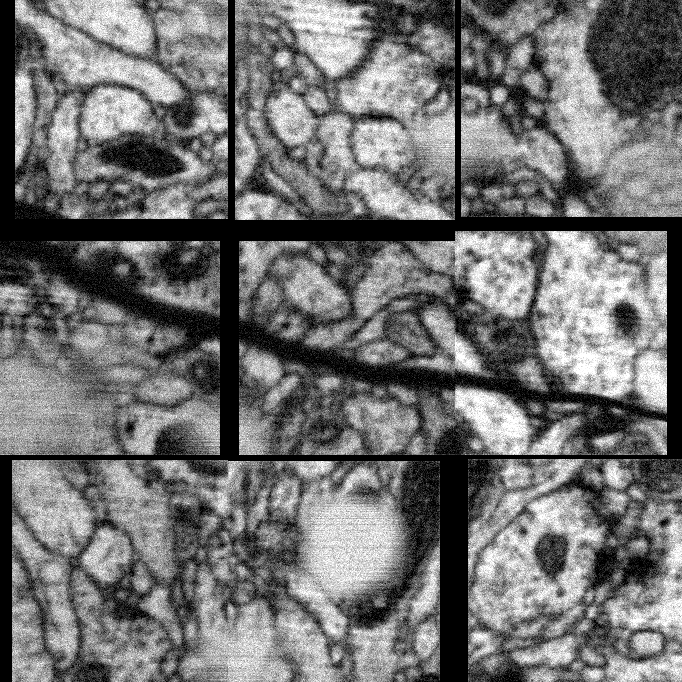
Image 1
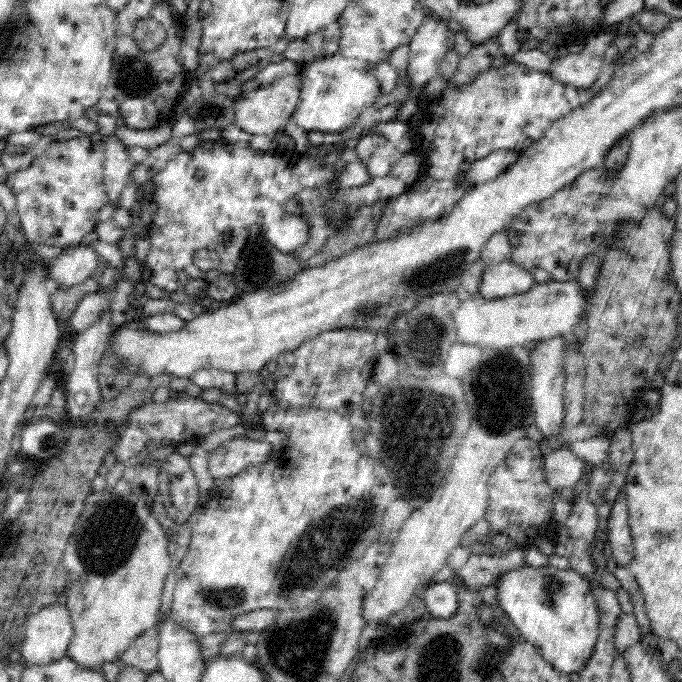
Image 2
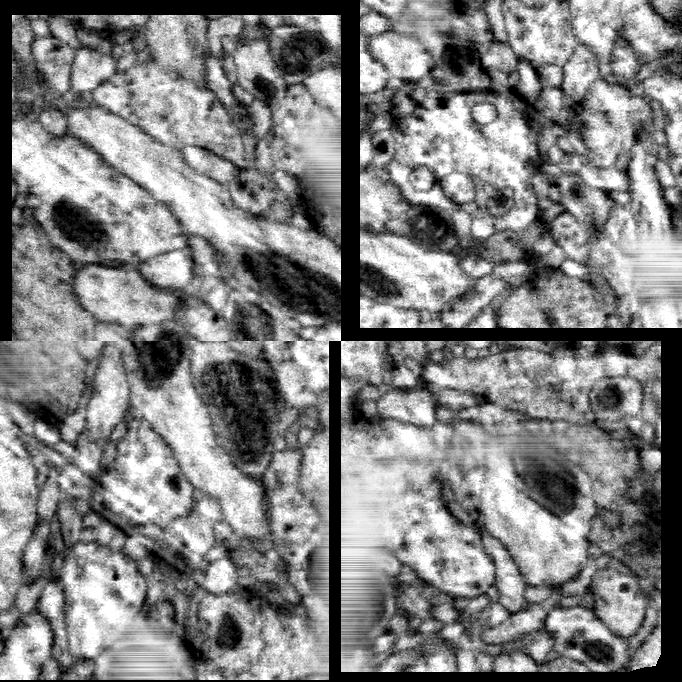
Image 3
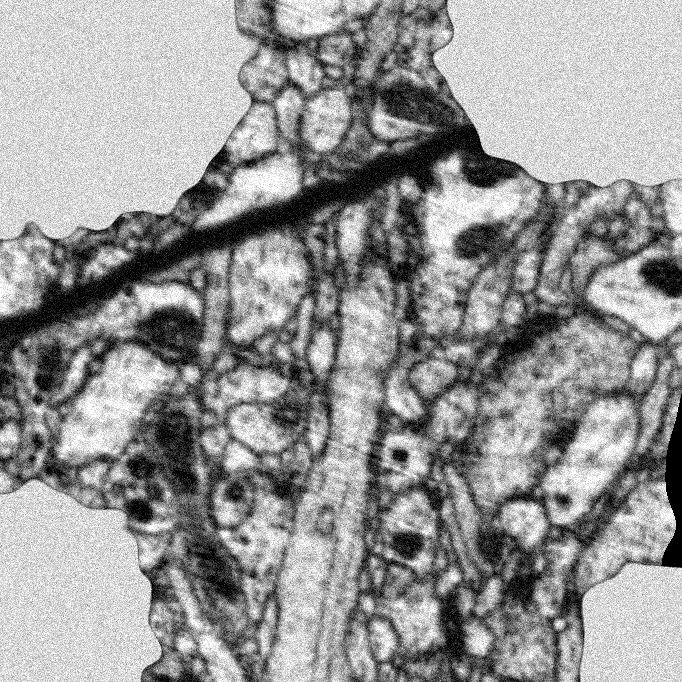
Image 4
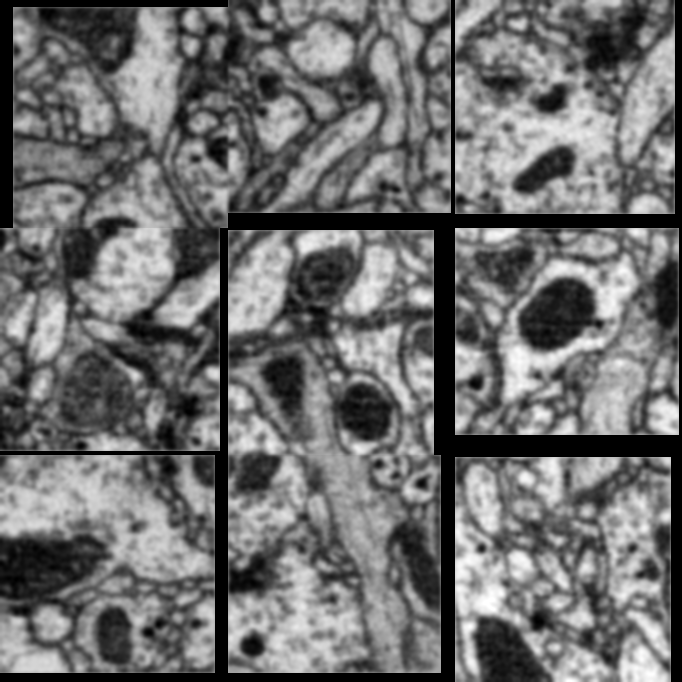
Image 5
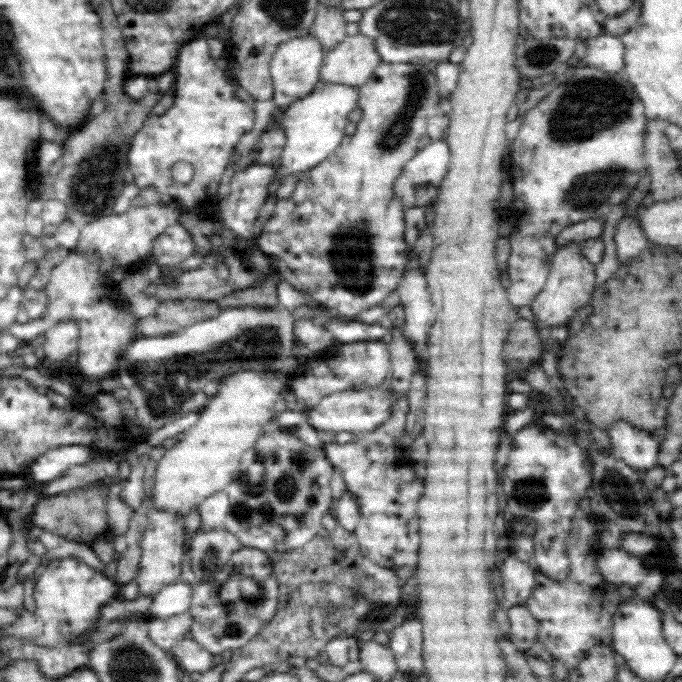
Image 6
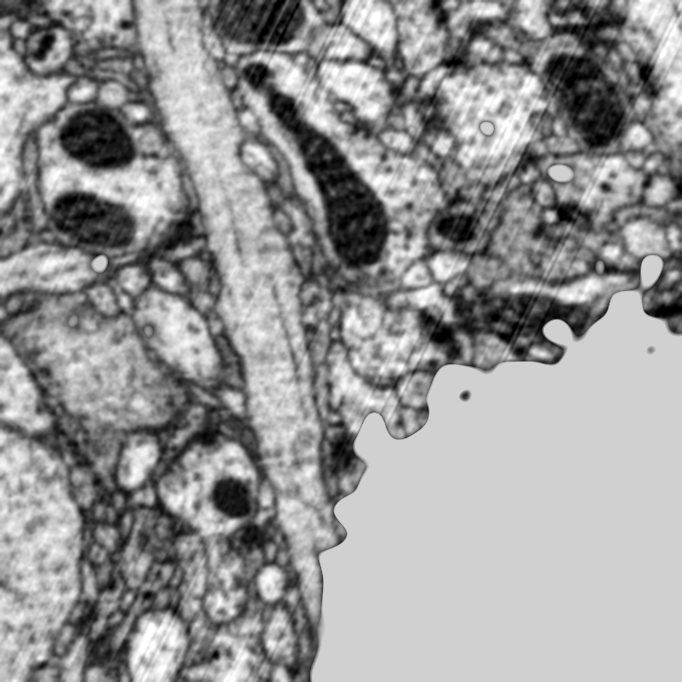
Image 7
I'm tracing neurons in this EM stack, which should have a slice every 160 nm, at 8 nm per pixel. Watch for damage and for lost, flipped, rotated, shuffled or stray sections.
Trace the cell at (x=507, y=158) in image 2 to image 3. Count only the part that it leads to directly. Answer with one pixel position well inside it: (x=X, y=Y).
(x=214, y=166)

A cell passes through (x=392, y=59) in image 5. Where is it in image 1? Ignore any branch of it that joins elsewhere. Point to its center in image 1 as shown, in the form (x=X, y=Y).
(x=329, y=156)

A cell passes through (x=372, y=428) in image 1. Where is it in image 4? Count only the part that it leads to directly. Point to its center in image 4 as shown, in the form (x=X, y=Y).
(x=263, y=385)

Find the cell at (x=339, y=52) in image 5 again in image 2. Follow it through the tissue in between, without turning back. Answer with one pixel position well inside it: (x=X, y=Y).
(x=318, y=2)

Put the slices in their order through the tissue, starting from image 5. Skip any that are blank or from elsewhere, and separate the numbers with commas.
5, 1, 4, 6, 7, 3, 2

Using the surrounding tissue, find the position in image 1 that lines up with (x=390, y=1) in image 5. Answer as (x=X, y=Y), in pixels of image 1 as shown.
(x=320, y=126)

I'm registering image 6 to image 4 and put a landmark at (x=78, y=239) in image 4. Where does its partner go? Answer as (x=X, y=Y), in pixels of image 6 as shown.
(x=143, y=224)

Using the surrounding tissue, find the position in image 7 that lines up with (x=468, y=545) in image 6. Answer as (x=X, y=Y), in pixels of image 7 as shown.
(x=307, y=548)

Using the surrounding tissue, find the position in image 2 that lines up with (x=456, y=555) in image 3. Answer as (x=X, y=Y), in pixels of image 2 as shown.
(x=201, y=604)

